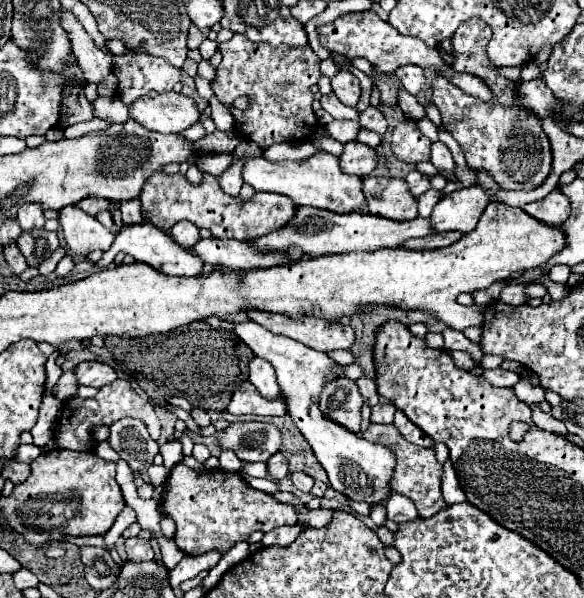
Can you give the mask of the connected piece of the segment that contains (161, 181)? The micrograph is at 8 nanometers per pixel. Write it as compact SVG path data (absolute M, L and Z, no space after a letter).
M181 172L177 174L153 174L141 190L141 214L145 222L169 232L179 220L189 220L197 228L207 228L215 238L233 238L233 240L253 240L263 234L283 228L283 224L295 214L295 204L287 196L277 196L273 192L257 192L251 200L233 198L219 188L215 176L205 176L201 184L191 184Z

